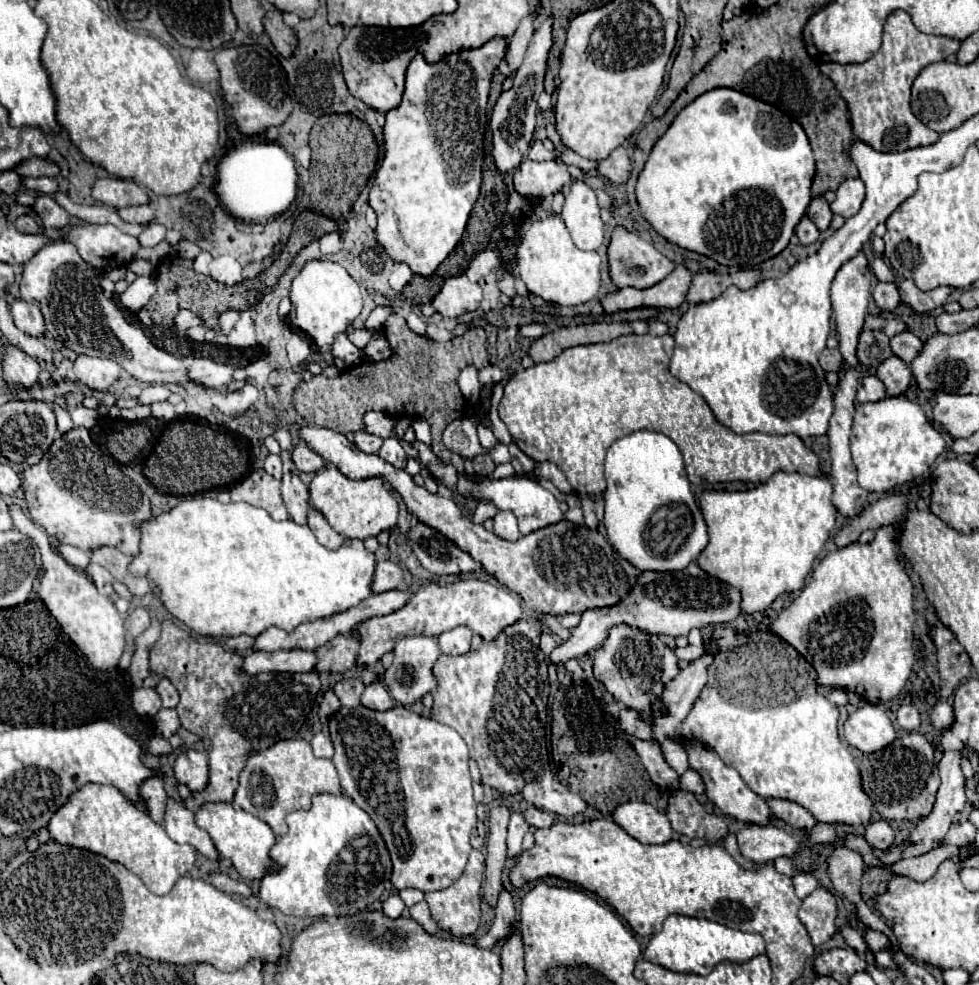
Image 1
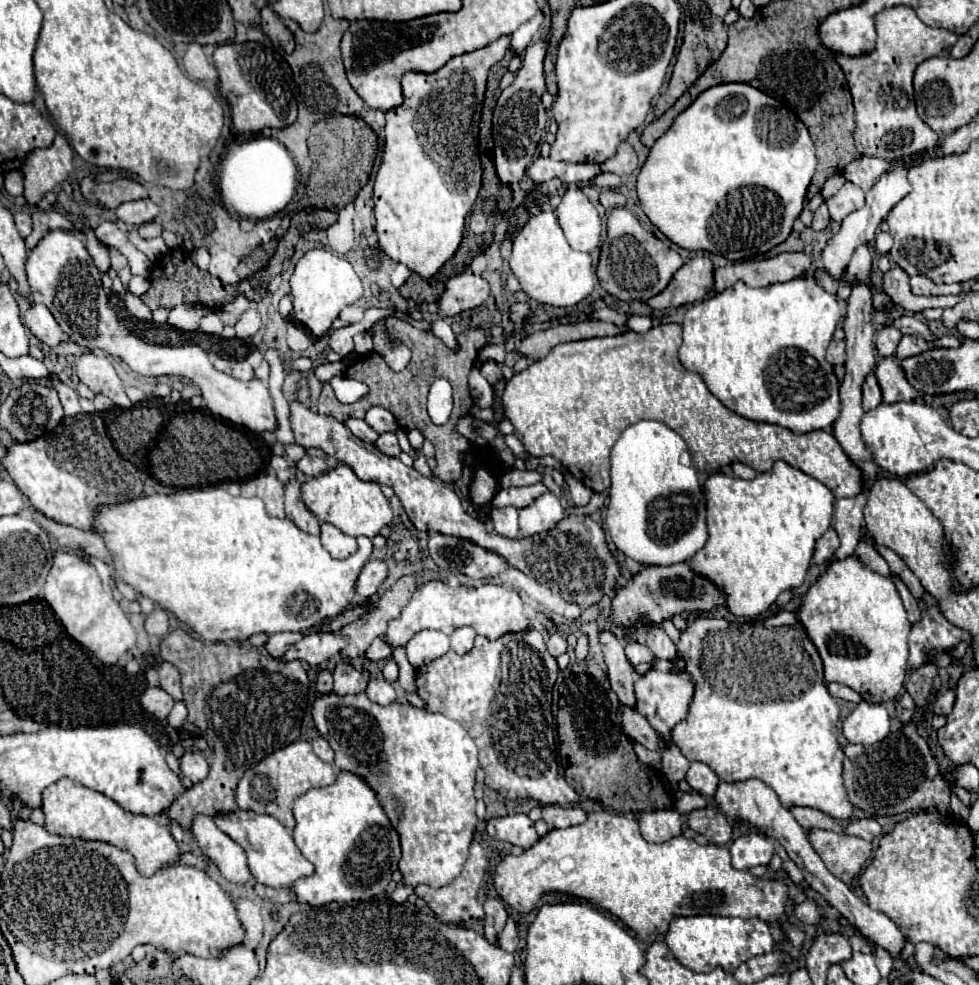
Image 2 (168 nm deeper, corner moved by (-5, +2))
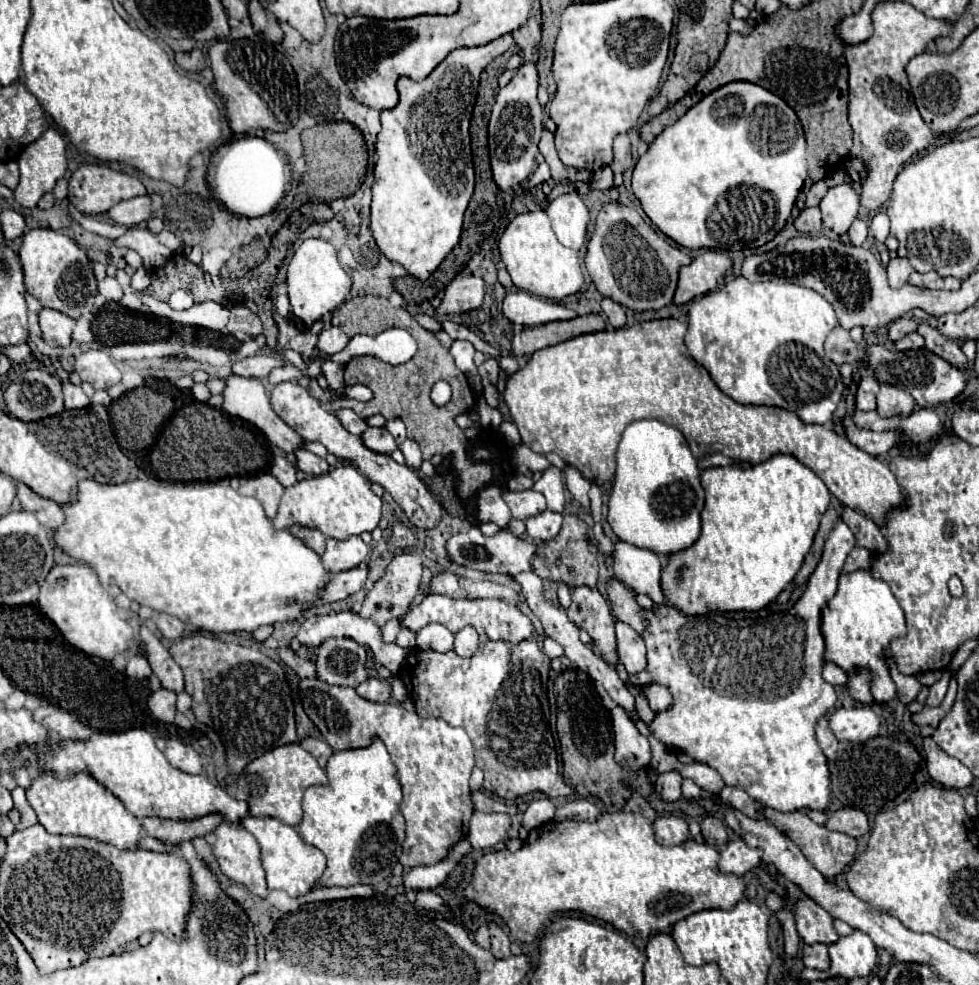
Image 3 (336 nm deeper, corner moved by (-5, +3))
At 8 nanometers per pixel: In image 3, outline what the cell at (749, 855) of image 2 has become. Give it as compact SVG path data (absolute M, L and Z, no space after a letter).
M738 838L728 842L726 848L722 850L720 870L726 874L742 876L744 872L756 868L760 862L762 862L760 848L750 848L742 838Z

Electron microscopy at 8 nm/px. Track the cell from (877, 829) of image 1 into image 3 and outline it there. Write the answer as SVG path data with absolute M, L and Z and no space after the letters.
M842 808L842 810L836 810L834 814L830 814L826 828L850 834L854 838L860 838L860 836L868 834L868 830L870 830L866 814L860 810L854 810L854 808Z

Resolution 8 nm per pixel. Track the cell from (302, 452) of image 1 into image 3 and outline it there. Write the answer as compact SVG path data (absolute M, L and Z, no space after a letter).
M296 448L294 454L296 454L296 464L298 464L298 468L300 468L304 474L308 474L308 476L320 476L320 474L324 474L324 472L328 470L326 460L318 458L318 456L310 454L310 452L306 452L304 448Z

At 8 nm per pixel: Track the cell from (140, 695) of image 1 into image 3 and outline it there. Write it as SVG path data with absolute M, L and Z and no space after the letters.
M160 688L148 698L148 710L160 722L174 722L176 716L176 694Z

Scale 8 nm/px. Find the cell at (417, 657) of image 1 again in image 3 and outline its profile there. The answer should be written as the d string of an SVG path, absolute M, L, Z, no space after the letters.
M428 624L416 634L416 648L418 650L452 650L454 648L454 634L448 632L442 624Z

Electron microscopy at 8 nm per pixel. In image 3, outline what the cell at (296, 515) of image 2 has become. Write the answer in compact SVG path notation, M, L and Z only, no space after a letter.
M292 524L288 528L294 536L298 536L300 540L304 540L310 548L314 548L318 554L324 552L326 548L326 536L320 532L320 530L314 530L314 528L306 528L306 526L300 526L300 524Z

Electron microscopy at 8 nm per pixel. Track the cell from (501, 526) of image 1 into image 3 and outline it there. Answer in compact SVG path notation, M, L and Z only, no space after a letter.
M488 484L478 494L478 518L480 522L494 522L502 530L508 528L512 514L506 502L502 500L502 488L498 484Z

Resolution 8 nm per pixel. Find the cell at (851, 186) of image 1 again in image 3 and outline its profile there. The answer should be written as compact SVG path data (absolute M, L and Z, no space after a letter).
M850 182L838 184L830 188L828 194L822 198L820 210L824 224L830 226L836 234L844 234L858 216L860 196Z

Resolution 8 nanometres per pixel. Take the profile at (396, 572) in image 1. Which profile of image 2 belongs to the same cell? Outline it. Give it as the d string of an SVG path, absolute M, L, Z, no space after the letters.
M368 561L356 579L356 595L362 599L370 599L372 595L376 595L378 587L386 579L386 573L388 571L384 561Z

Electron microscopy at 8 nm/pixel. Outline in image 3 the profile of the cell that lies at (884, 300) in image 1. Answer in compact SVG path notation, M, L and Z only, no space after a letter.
M892 258L888 264L888 282L892 288L902 288L908 282L908 276L912 274L912 266L906 258Z

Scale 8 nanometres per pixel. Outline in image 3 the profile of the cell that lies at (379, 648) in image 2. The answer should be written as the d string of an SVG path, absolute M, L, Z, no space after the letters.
M390 620L384 628L382 628L382 636L384 636L384 642L388 642L388 644L392 644L392 642L396 642L396 634L398 634L398 630L400 630L400 620Z

